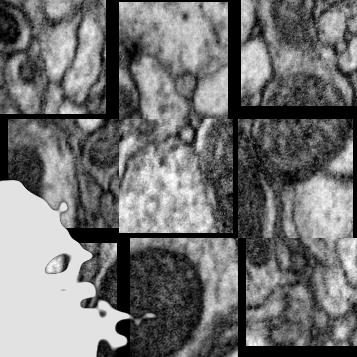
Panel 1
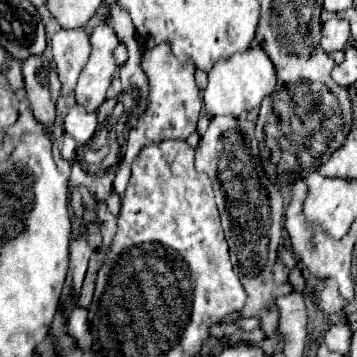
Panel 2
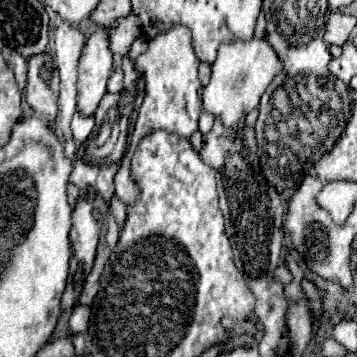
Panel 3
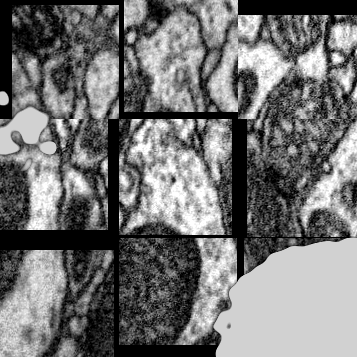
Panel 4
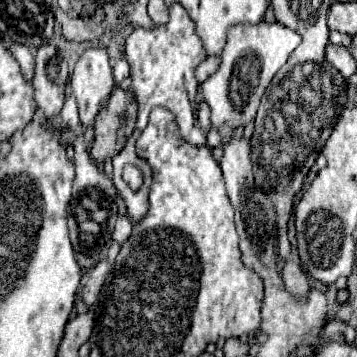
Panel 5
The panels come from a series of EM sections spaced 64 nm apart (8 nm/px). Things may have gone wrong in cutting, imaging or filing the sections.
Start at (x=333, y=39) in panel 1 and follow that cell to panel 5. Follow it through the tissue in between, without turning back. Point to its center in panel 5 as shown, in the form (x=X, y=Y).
(x=348, y=18)

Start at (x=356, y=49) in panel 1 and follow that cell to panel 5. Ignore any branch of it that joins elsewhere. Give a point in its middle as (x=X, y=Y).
(x=339, y=57)

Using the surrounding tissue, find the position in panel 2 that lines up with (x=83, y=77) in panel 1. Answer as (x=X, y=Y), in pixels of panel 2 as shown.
(x=97, y=83)

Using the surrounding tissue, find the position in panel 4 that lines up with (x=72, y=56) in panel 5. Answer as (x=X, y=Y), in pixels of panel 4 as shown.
(x=84, y=61)

